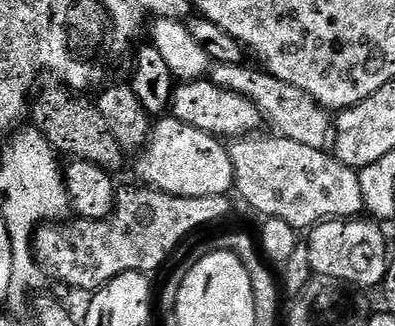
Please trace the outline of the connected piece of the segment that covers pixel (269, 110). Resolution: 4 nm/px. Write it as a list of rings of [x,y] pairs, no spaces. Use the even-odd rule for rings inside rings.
[[[245,62],[217,64],[212,71],[212,81],[224,89],[232,89],[232,93],[248,97],[248,101],[252,101],[252,105],[256,105],[261,112],[263,120],[267,124],[271,123],[274,126],[271,128],[282,138],[321,151],[333,148],[335,120],[331,112],[319,105],[304,89],[296,89],[296,85],[280,81],[280,77],[272,77],[261,66],[246,66]]]

